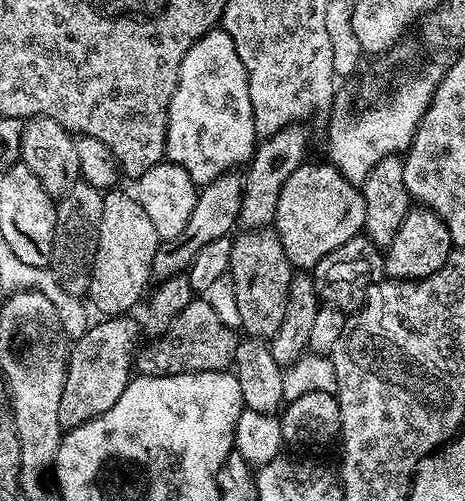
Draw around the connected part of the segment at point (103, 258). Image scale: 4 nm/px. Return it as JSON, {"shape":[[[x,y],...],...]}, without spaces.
{"shape":[[[115,187],[103,196],[102,218],[98,221],[98,250],[90,272],[88,301],[102,315],[129,314],[130,308],[143,300],[152,281],[152,259],[160,244],[156,227],[152,227],[148,215],[144,215],[144,207],[140,207],[137,196],[130,194],[129,197],[120,190]]]}

